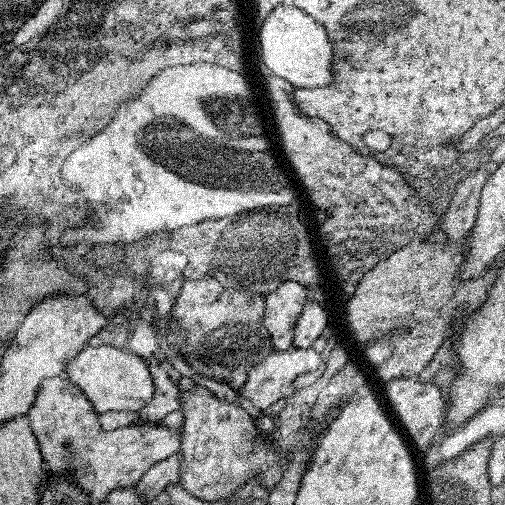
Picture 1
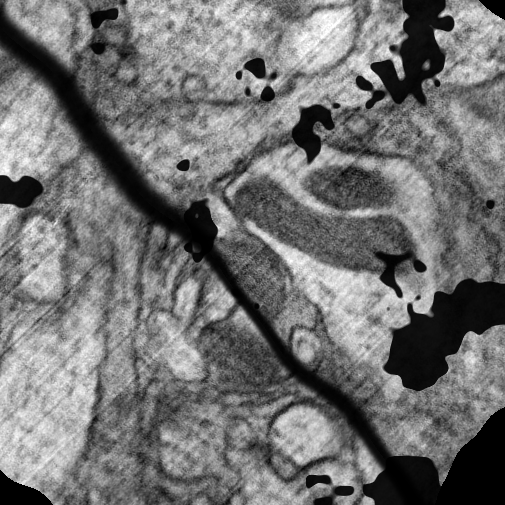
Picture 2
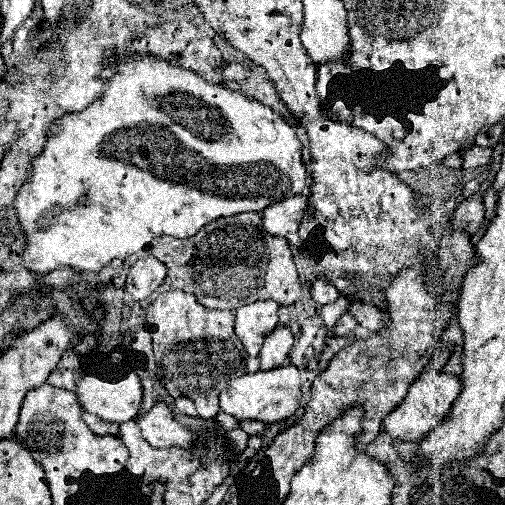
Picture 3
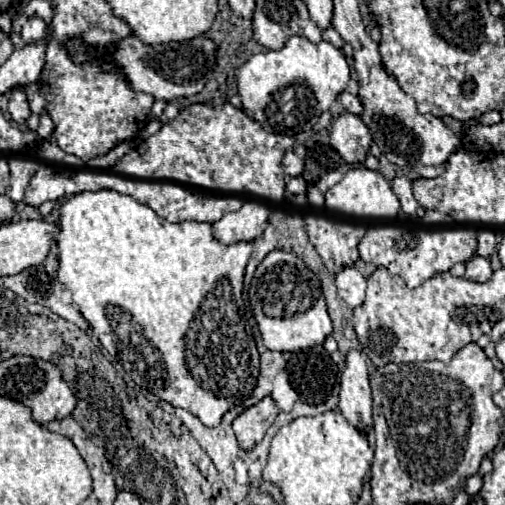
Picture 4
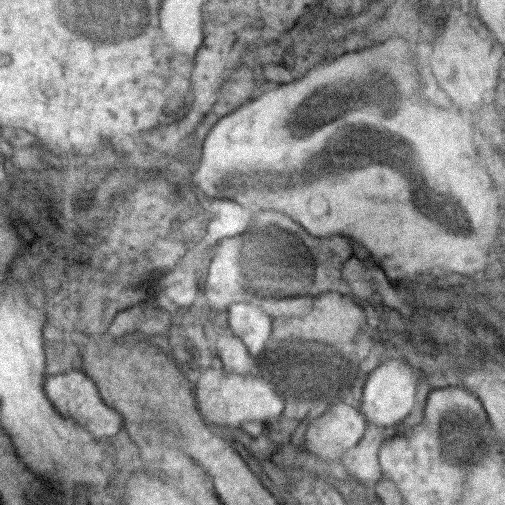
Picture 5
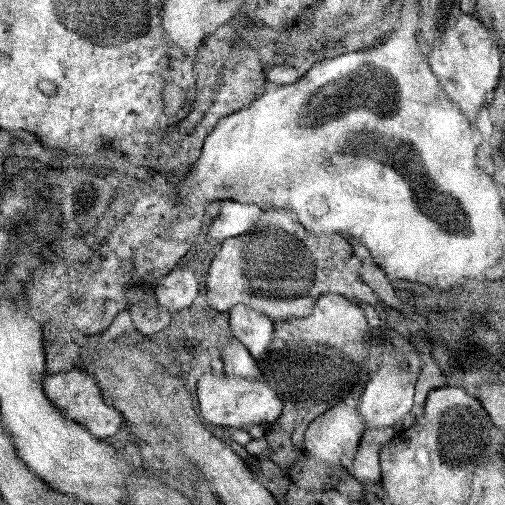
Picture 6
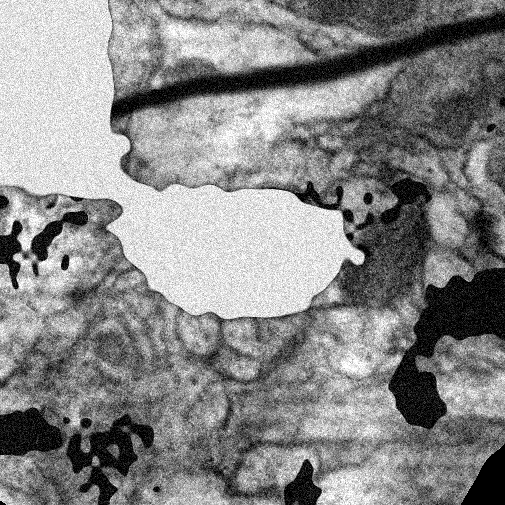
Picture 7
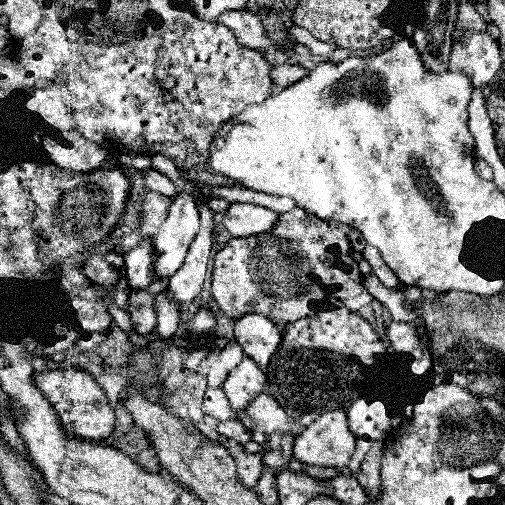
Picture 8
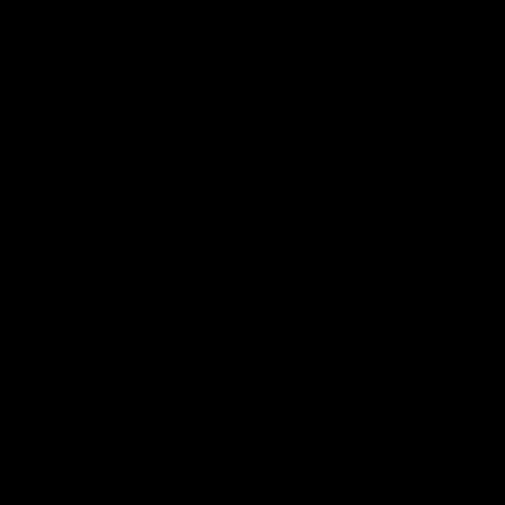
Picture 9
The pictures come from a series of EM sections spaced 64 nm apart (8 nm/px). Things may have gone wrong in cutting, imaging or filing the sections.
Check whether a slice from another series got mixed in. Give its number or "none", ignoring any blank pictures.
4

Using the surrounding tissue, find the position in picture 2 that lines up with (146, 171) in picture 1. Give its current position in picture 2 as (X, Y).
(376, 284)

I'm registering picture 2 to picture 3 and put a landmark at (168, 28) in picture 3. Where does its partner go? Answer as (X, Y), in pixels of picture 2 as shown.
(444, 132)

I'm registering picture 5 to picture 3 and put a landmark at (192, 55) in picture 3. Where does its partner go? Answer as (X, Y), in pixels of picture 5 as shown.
(312, 55)

